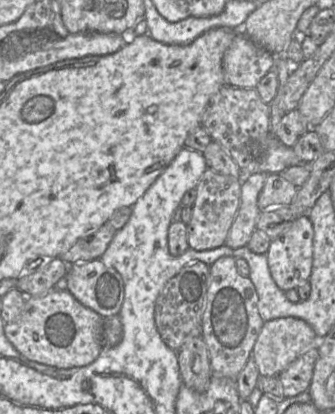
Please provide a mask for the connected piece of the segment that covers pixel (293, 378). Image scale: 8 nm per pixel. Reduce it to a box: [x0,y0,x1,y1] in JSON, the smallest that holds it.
[277,348,318,398]

